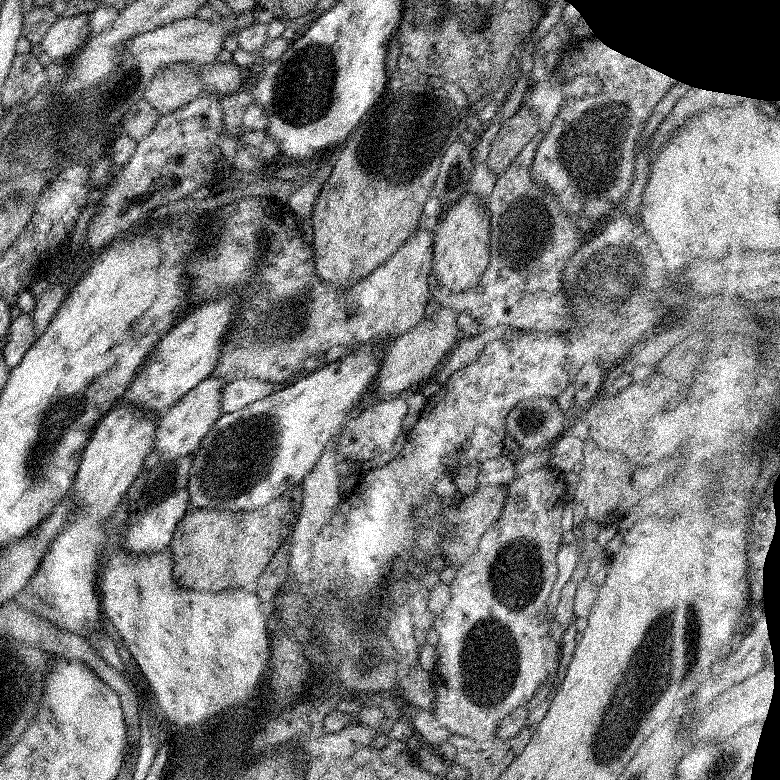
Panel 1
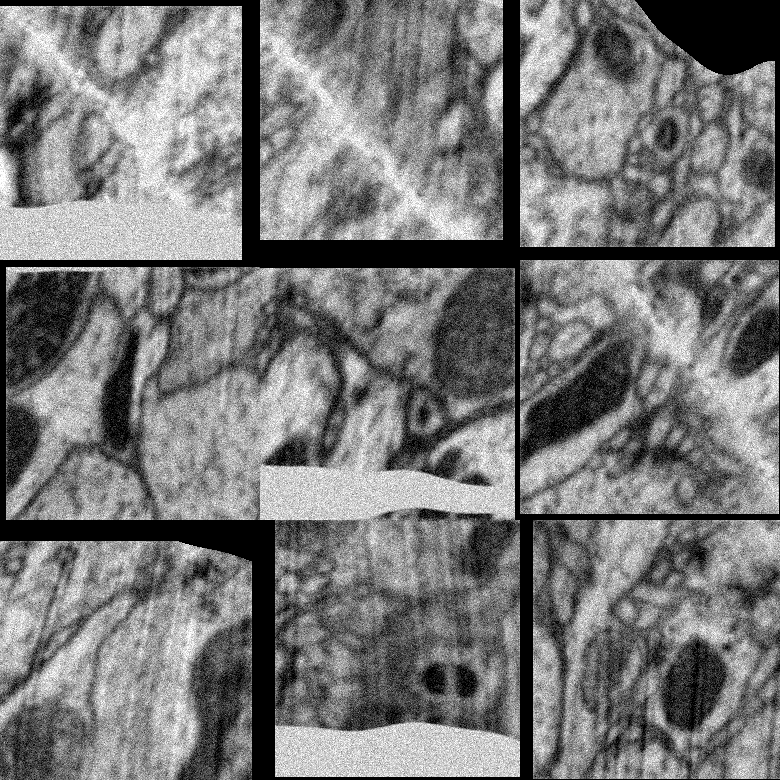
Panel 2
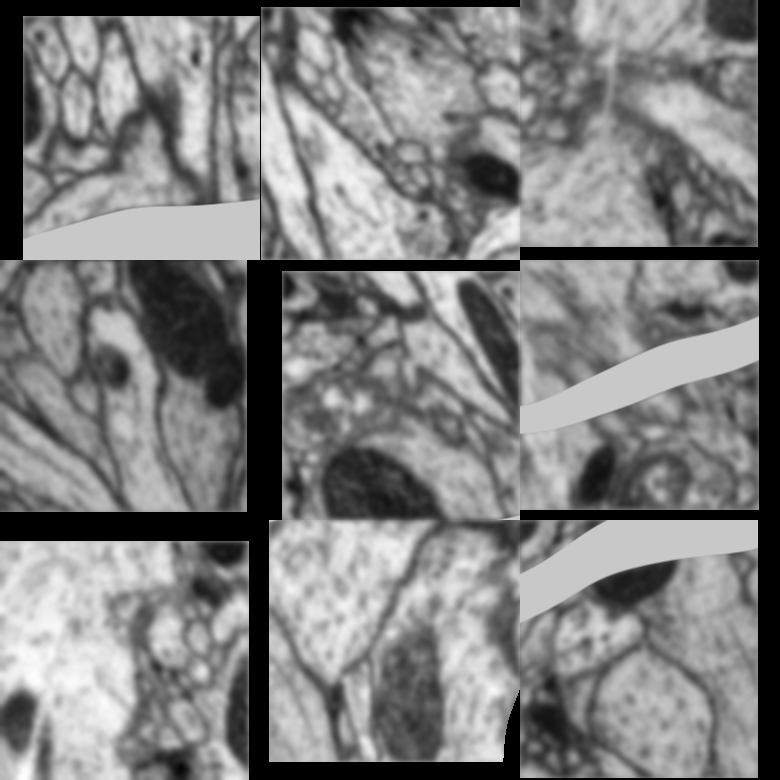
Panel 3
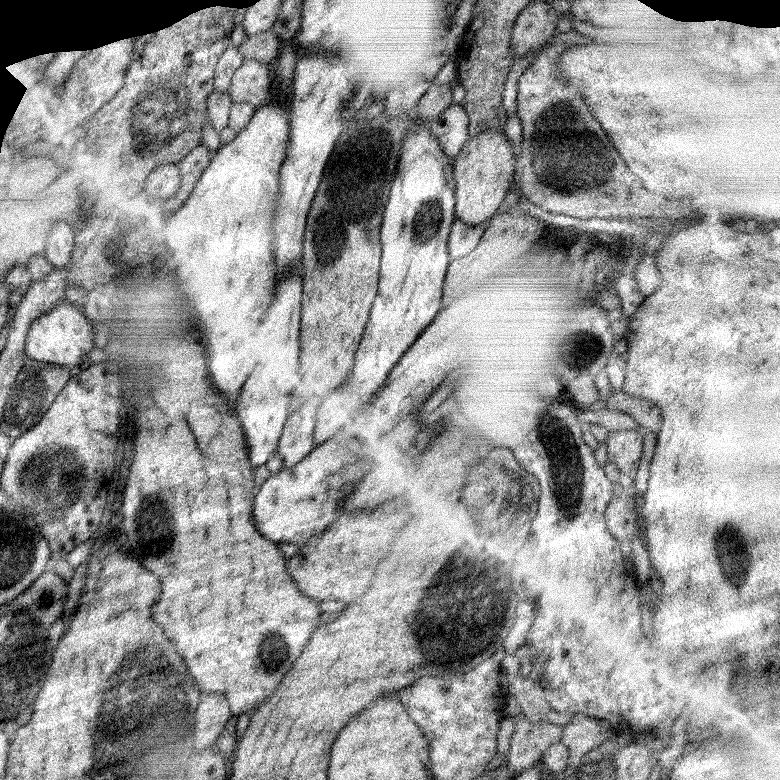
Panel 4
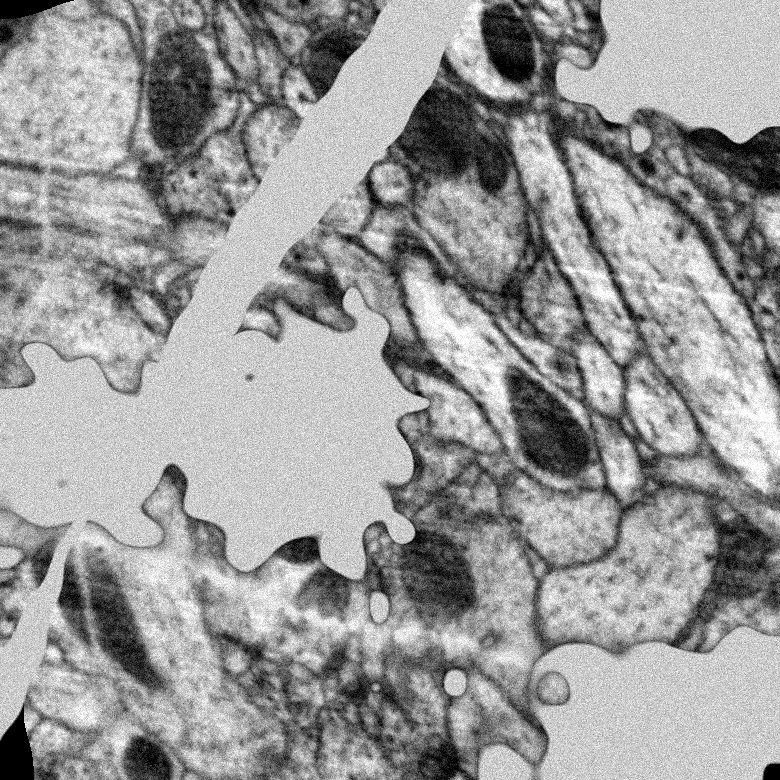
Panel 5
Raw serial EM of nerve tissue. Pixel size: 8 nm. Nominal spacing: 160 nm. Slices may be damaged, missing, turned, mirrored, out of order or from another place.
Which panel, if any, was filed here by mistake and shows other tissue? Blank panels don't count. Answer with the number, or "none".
none

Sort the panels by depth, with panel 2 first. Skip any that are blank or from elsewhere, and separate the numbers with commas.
2, 1, 5, 3, 4

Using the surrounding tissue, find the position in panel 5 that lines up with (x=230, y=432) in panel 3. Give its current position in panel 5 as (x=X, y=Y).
(x=518, y=239)

